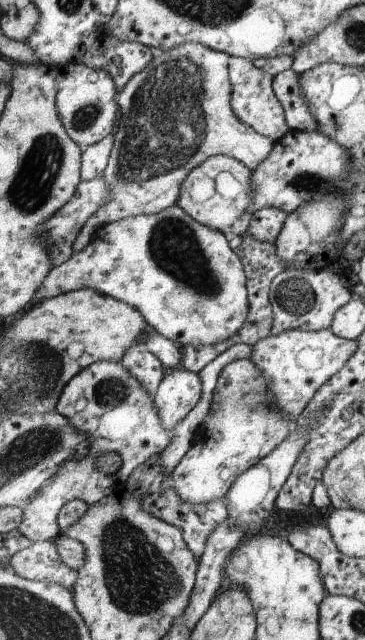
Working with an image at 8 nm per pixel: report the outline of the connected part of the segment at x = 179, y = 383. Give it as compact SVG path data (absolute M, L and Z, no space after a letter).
M179 367L164 376L154 397L163 427L168 432L183 421L201 401L203 381L194 371Z

